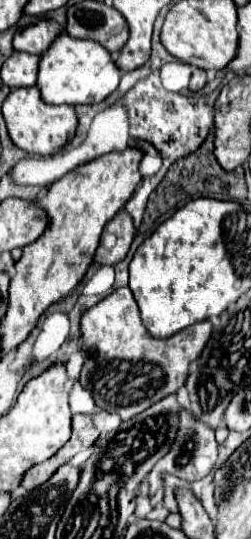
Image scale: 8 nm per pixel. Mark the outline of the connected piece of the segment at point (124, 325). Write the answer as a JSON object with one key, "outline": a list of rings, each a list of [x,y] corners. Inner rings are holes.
{"outline":[[[121,287],[83,313],[81,335],[81,353],[85,363],[79,383],[91,391],[101,409],[117,413],[123,421],[127,421],[163,397],[173,395],[185,383],[189,363],[201,353],[211,335],[211,323],[201,321],[169,339],[155,339],[139,319],[139,309],[131,289]]]}

